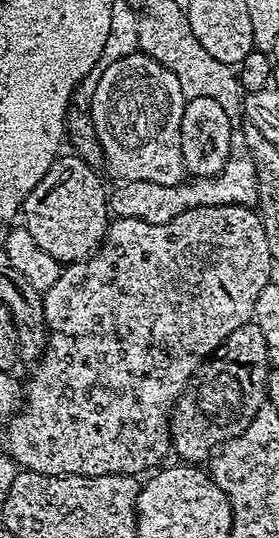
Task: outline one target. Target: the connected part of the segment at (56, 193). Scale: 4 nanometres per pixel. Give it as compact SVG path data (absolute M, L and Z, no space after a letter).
M59 155L48 166L44 178L36 182L20 209L21 215L26 215L24 226L36 238L36 244L63 266L85 261L89 257L86 255L106 239L108 227L108 188L81 156L69 155Z

